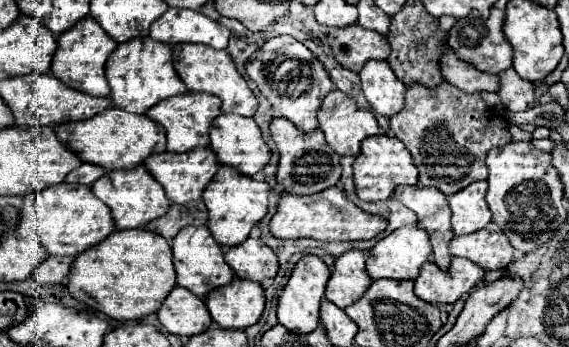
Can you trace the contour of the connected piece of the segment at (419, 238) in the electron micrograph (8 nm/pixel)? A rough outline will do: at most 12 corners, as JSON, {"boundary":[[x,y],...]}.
{"boundary":[[408,225],[380,239],[372,279],[416,279],[432,255],[428,233]]}

